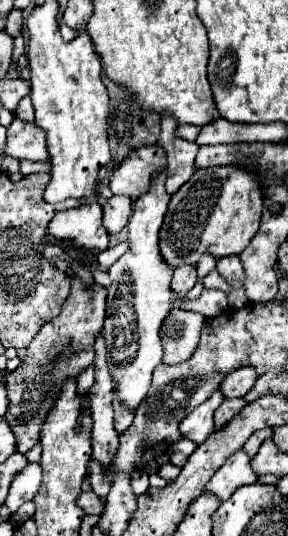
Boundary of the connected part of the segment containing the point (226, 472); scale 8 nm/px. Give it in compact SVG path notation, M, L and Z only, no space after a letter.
M239 449L231 453L231 457L217 469L217 473L205 485L205 491L211 491L225 501L235 489L253 481L257 481L257 477L249 469L249 455L245 453L245 449Z

